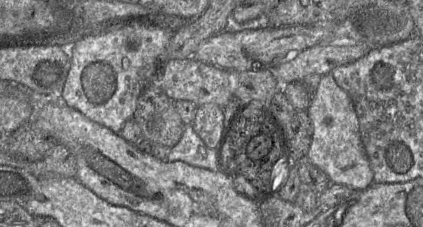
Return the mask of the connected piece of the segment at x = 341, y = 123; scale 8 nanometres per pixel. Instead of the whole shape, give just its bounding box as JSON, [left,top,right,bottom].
[306,73,374,191]

